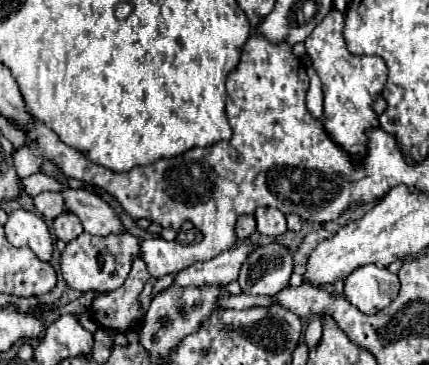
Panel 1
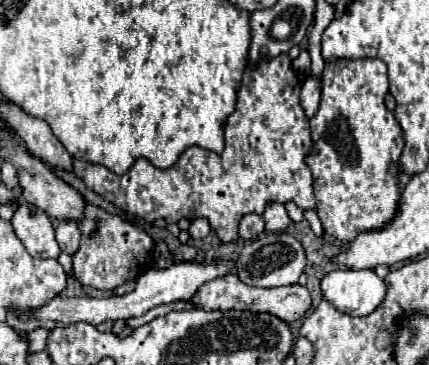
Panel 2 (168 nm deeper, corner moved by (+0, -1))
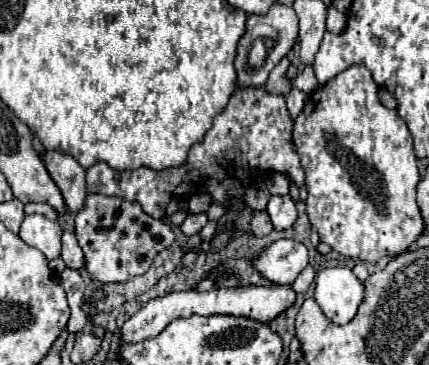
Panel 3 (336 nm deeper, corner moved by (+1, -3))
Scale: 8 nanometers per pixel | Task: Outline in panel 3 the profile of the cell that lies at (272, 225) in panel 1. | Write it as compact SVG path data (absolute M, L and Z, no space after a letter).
M271 196L267 204L273 230L289 230L297 220L297 210L291 196Z

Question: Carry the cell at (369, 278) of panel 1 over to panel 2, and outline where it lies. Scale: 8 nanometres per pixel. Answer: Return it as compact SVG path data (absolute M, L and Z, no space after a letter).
M332 270L320 282L322 296L340 312L368 316L386 296L384 280L374 270Z

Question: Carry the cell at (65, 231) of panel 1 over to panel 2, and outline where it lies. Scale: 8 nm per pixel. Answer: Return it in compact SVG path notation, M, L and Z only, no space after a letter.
M68 220L68 222L62 222L58 228L56 228L56 240L62 248L62 252L66 254L76 254L78 246L80 246L80 232L78 232L78 224Z

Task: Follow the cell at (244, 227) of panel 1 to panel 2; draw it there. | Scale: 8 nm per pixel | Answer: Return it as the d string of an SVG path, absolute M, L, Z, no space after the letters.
M246 214L242 220L240 220L240 238L244 240L254 240L258 238L260 234L264 232L264 218L260 214Z

